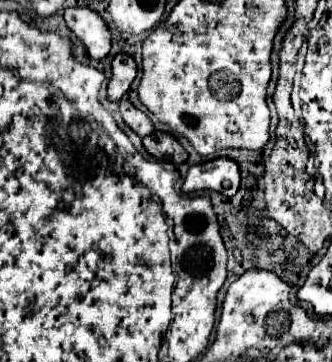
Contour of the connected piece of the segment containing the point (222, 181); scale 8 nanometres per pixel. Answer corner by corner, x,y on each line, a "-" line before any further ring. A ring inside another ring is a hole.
218,157
214,161
190,167
182,185
182,191
192,193
192,191
202,191
202,189
212,189
226,197
232,197
238,191
238,187
240,187
238,163
226,157

